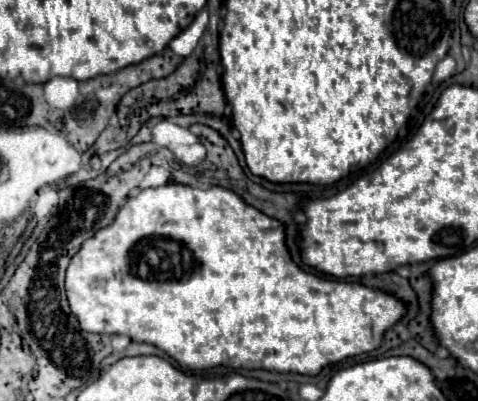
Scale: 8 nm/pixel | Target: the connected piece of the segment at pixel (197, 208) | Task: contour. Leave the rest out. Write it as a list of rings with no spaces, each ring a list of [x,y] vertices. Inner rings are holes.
[[[170,183],[164,187],[144,189],[128,197],[128,201],[120,207],[118,217],[112,225],[100,229],[92,239],[84,241],[80,251],[72,257],[70,267],[66,271],[66,293],[72,313],[78,317],[80,327],[90,333],[114,333],[114,335],[128,335],[132,341],[152,343],[170,357],[174,357],[184,369],[210,369],[210,367],[234,367],[234,369],[268,369],[280,373],[302,373],[302,375],[318,375],[326,365],[338,363],[346,357],[356,357],[368,351],[374,351],[382,345],[384,333],[392,329],[408,311],[406,303],[396,299],[390,293],[380,289],[370,289],[360,283],[348,281],[330,281],[318,275],[304,271],[300,265],[294,263],[290,249],[286,247],[286,227],[278,219],[272,219],[258,211],[252,205],[244,205],[236,193],[230,189],[200,189],[180,183]]]

